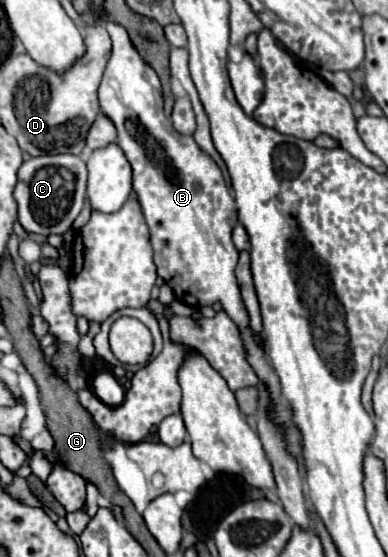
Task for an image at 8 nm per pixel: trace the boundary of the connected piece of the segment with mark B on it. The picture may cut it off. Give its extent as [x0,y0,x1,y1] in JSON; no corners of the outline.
[99,22,291,422]

